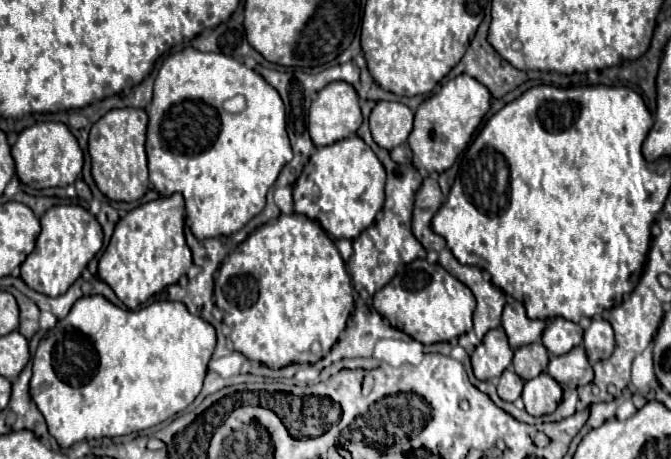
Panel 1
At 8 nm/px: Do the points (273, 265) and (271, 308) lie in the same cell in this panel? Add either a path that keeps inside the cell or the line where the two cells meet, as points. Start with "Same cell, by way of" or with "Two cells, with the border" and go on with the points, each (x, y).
Same cell, by way of (263, 286)

